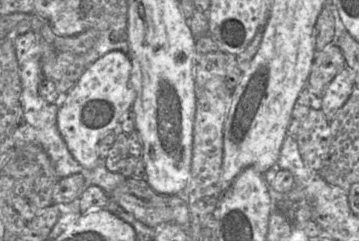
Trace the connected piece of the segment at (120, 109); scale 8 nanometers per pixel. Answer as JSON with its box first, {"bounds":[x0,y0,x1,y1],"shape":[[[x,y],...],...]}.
{"bounds":[57,51,135,170],"shape":[[[111,51],[85,68],[57,112],[57,127],[70,153],[85,170],[102,164],[97,144],[120,124],[122,116],[132,109],[135,92],[131,85],[131,60],[121,51]]]}

